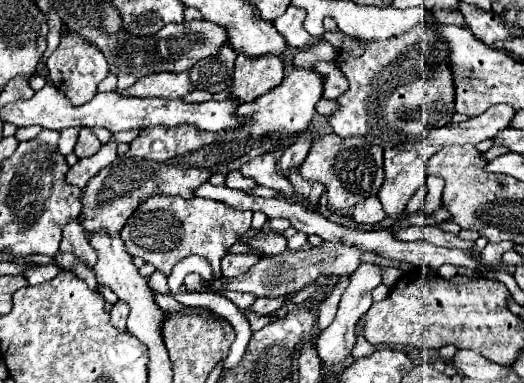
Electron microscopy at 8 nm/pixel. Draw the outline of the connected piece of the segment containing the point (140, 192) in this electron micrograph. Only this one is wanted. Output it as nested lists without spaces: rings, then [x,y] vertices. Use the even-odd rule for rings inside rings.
[[[294,68],[278,88],[260,96],[254,102],[242,102],[240,116],[252,116],[248,126],[224,132],[200,132],[188,126],[176,128],[144,128],[132,142],[124,156],[118,156],[108,168],[100,170],[82,188],[82,228],[92,234],[104,230],[108,236],[118,234],[132,212],[150,196],[184,196],[192,200],[198,186],[208,182],[214,174],[228,174],[238,170],[244,162],[258,154],[272,152],[276,140],[286,134],[304,132],[316,112],[316,102],[324,92],[324,76],[312,68]]]

